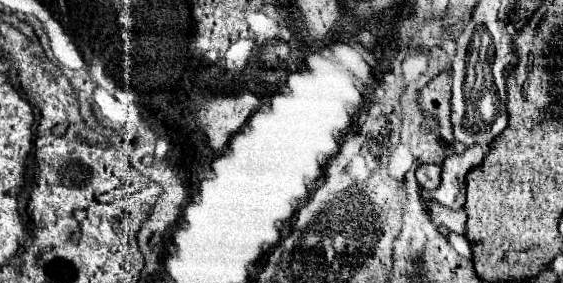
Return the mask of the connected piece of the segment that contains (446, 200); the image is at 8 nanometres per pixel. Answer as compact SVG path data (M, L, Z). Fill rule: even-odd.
M471 145L463 153L453 153L443 161L441 183L435 189L421 189L423 201L437 201L451 209L461 209L465 203L465 173L483 161L485 149Z

